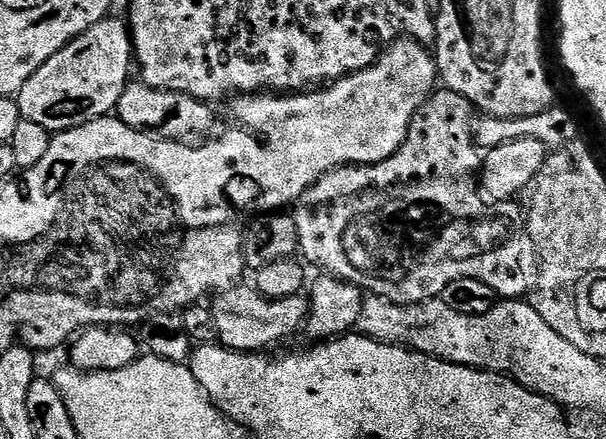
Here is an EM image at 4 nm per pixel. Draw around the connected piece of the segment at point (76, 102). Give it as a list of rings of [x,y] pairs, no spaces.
[[[109,17],[94,26],[85,35],[81,35],[75,42],[69,43],[63,51],[55,55],[26,83],[20,90],[18,102],[21,116],[27,122],[49,133],[71,133],[89,123],[99,123],[113,114],[122,97],[125,87],[130,82],[128,70],[133,70],[134,52],[130,28],[123,18]]]

